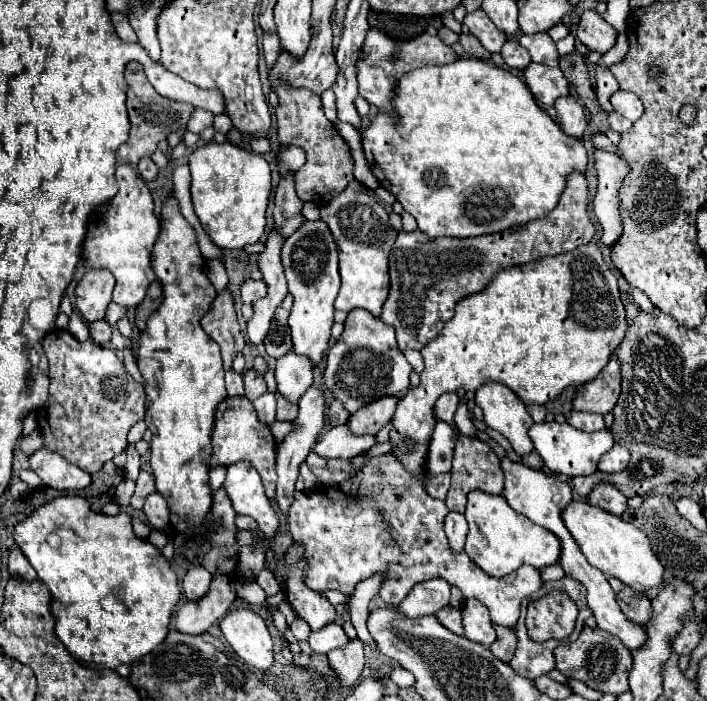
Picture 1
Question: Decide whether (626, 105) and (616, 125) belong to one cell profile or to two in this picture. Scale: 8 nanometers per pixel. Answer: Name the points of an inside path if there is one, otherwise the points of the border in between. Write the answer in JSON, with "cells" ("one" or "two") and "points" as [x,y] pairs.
{"cells":"two","points":[[613,110],[617,111],[617,113],[620,113],[621,115],[623,115],[623,117],[626,117],[627,119],[629,119],[629,121],[633,122]]}

